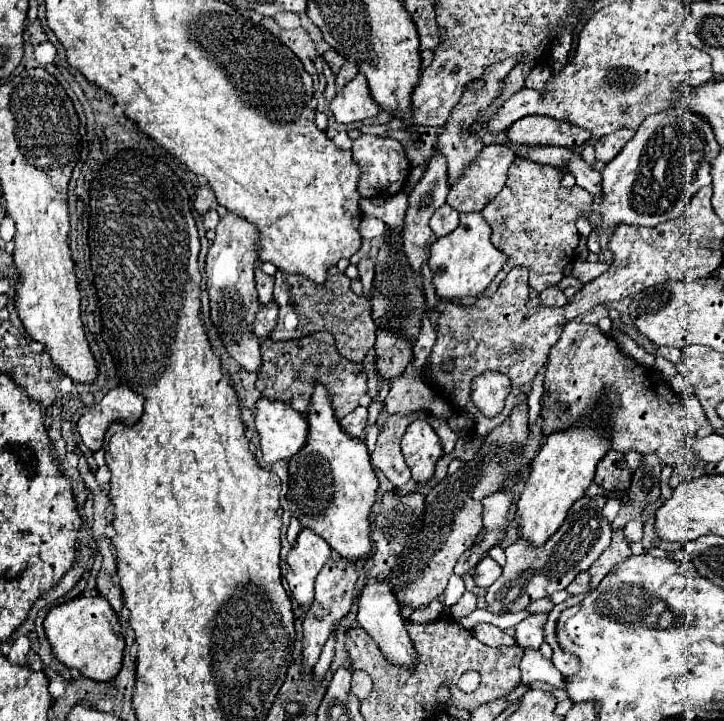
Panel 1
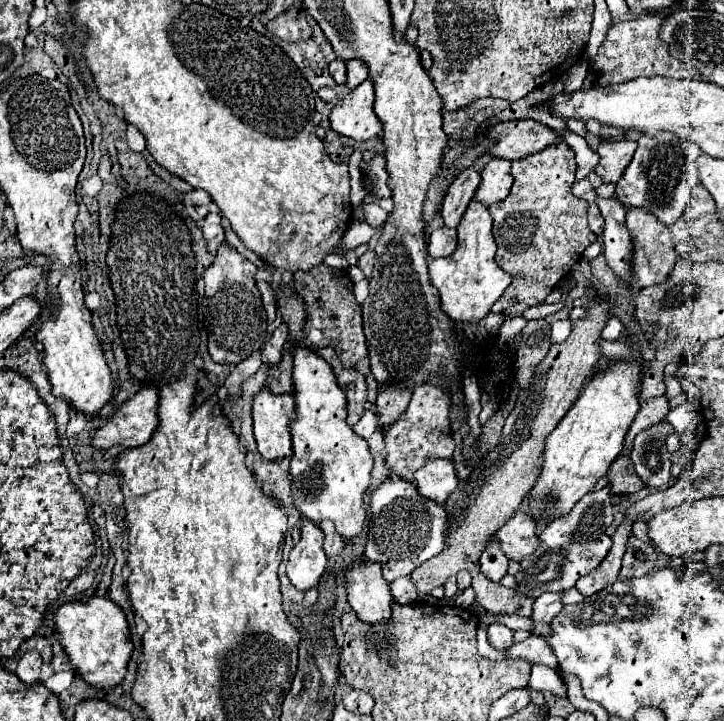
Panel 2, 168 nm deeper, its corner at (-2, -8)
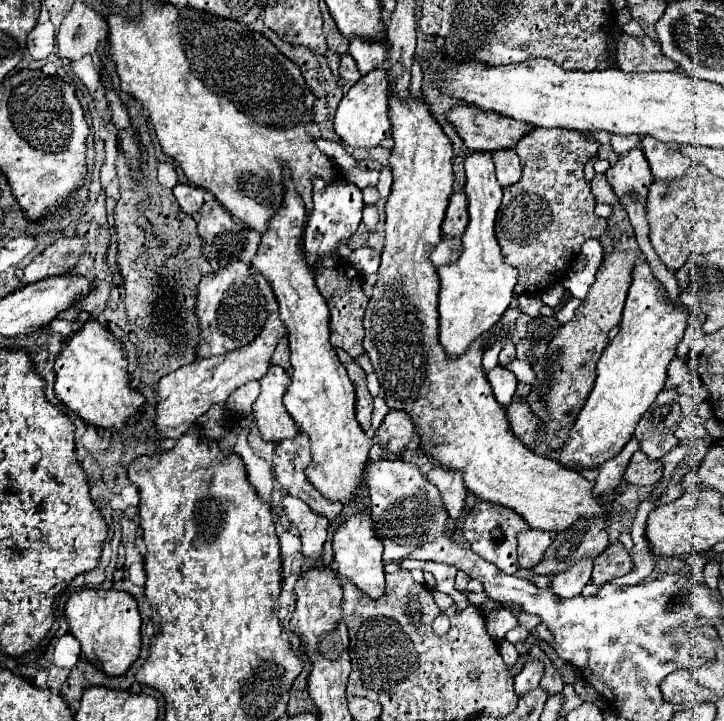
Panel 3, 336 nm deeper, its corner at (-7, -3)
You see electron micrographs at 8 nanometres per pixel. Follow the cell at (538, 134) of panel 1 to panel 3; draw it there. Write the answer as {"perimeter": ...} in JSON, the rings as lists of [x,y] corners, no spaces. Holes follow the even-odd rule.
{"perimeter":[[[453,106],[445,116],[471,152],[515,148],[519,138],[523,138],[527,130],[533,130],[533,126],[525,122],[511,120],[495,112],[483,112],[475,106]]]}

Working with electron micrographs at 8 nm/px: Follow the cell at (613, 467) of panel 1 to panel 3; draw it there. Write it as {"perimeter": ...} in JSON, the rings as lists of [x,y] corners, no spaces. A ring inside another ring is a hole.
{"perimeter":[[[639,450],[631,458],[623,478],[637,486],[651,486],[657,484],[661,476],[663,476],[663,460],[649,460],[647,454]]]}

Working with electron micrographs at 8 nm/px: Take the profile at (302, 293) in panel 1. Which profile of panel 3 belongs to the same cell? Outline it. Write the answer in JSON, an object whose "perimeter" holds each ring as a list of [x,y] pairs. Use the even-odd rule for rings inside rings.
{"perimeter":[[[339,266],[339,268],[327,268],[321,274],[317,274],[317,288],[327,298],[329,310],[331,310],[331,344],[335,348],[343,348],[351,358],[361,356],[363,350],[363,314],[367,308],[369,298],[365,296],[361,288],[361,276],[351,266]]]}

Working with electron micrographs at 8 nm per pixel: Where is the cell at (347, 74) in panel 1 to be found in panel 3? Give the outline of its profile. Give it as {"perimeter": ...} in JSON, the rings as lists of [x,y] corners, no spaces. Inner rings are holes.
{"perimeter":[[[353,38],[349,44],[349,54],[355,58],[359,72],[363,76],[385,64],[385,52],[387,52],[387,46],[379,40]]]}

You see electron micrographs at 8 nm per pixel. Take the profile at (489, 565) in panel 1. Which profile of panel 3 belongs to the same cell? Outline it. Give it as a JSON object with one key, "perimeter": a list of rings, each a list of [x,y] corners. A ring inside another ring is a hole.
{"perimeter":[[[479,500],[467,514],[461,530],[465,540],[471,544],[471,550],[477,552],[477,556],[495,564],[505,574],[515,574],[517,572],[517,534],[527,528],[529,528],[527,522],[511,508]]]}

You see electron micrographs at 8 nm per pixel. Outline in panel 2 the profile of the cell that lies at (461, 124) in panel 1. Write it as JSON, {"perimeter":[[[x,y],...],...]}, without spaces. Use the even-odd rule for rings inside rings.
{"perimeter":[[[464,169],[456,175],[454,183],[448,187],[448,193],[442,203],[440,215],[444,217],[446,227],[456,227],[462,219],[468,203],[474,197],[474,189],[480,183],[480,173],[476,169]]]}

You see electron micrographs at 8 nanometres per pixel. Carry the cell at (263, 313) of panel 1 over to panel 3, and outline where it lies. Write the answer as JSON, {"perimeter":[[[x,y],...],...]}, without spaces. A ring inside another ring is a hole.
{"perimeter":[[[283,336],[281,342],[277,344],[275,354],[273,354],[273,358],[271,358],[271,364],[281,366],[283,370],[289,370],[289,368],[291,368],[291,364],[289,364],[289,340],[287,340],[287,336]]]}

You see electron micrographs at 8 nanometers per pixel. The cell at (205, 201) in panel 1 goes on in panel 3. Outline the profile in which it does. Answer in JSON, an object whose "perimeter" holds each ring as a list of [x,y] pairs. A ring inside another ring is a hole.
{"perimeter":[[[177,184],[173,188],[173,194],[175,194],[181,210],[191,216],[195,216],[205,202],[205,190],[199,186],[193,186],[193,184]]]}

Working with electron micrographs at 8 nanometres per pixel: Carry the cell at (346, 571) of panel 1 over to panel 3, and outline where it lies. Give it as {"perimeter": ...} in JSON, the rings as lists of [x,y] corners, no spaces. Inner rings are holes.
{"perimeter":[[[299,432],[297,436],[275,444],[273,470],[277,482],[283,486],[283,490],[287,490],[287,494],[301,498],[305,504],[309,504],[311,510],[327,516],[335,524],[341,518],[343,504],[327,500],[319,490],[313,488],[313,484],[305,476],[305,468],[309,466],[309,462],[311,454],[307,434]]]}

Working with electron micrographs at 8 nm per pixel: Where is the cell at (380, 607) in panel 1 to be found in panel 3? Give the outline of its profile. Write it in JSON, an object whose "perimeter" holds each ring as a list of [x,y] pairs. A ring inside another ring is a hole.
{"perimeter":[[[357,512],[349,518],[343,518],[333,536],[333,550],[335,550],[337,572],[341,576],[351,578],[355,586],[361,588],[365,594],[369,594],[371,598],[379,598],[385,592],[385,572],[383,572],[383,560],[381,560],[383,544],[377,538],[375,522],[371,518],[373,516],[369,512]]]}

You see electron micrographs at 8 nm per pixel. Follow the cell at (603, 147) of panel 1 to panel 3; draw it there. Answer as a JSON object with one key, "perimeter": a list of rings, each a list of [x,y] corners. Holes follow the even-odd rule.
{"perimeter":[[[633,148],[631,152],[619,156],[619,162],[617,162],[615,166],[611,166],[611,168],[605,172],[605,176],[607,176],[607,180],[609,180],[611,188],[613,188],[613,192],[617,194],[621,206],[623,206],[623,208],[627,210],[627,214],[629,214],[629,220],[631,220],[631,224],[633,224],[633,228],[635,228],[635,234],[637,234],[639,248],[645,252],[647,262],[649,266],[651,266],[651,272],[657,276],[657,280],[659,280],[661,284],[665,284],[665,288],[667,288],[667,292],[669,292],[669,298],[671,298],[677,306],[681,306],[677,280],[675,280],[675,276],[671,276],[671,272],[667,270],[667,266],[663,266],[663,263],[660,261],[659,256],[656,254],[649,240],[649,222],[647,222],[647,216],[645,216],[649,184],[653,182],[653,176],[649,176],[649,172],[651,172],[651,170],[649,170],[649,164],[647,164],[647,160],[645,160],[645,156],[643,156],[643,150],[641,150],[641,148]]]}

